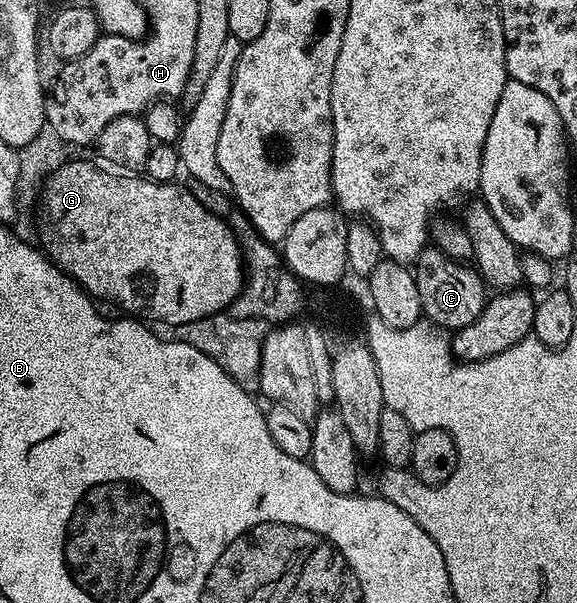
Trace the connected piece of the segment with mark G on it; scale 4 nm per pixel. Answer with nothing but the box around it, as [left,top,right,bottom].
[36,160,244,328]

